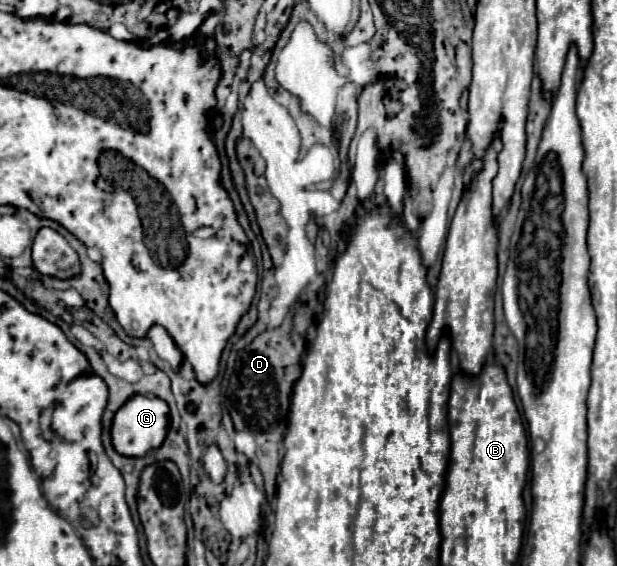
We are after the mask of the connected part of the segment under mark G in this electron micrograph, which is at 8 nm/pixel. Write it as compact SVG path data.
M132 396L112 420L112 444L122 456L144 456L150 448L158 448L168 432L168 404L156 396Z

